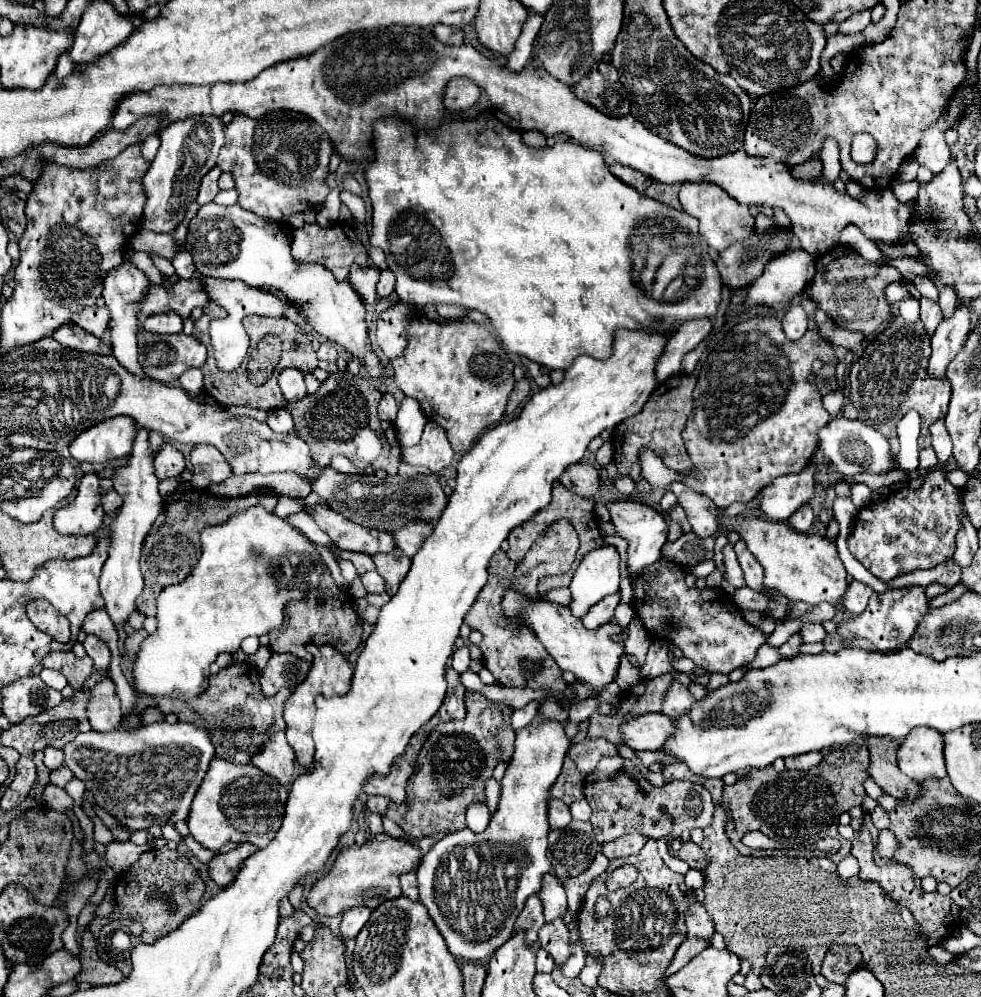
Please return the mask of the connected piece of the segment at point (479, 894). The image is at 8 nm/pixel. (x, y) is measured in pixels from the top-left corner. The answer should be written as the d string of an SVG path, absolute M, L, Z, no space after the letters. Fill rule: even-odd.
M536 716L526 728L518 730L516 734L516 748L514 748L514 756L506 768L506 776L502 780L502 798L500 798L500 806L496 810L496 814L492 816L488 828L482 832L482 834L474 834L470 832L468 828L460 830L460 832L452 832L452 834L446 834L442 840L438 840L428 854L422 856L420 860L420 866L416 870L418 874L418 902L422 902L426 908L428 908L428 916L432 918L432 922L440 928L440 934L444 936L446 944L448 944L448 950L456 956L456 958L464 958L464 960L470 960L470 962L484 962L486 958L490 958L510 936L512 936L512 928L514 928L514 922L518 918L518 914L522 912L524 908L524 902L532 896L532 894L538 894L540 890L540 882L542 882L542 874L546 874L550 870L550 862L546 858L546 838L548 838L548 832L550 832L550 826L548 826L548 816L546 816L546 810L548 810L548 800L550 800L550 786L556 782L560 770L562 770L562 764L564 764L564 756L570 748L570 738L564 734L564 724L558 722L558 720L548 720L548 718L542 718L542 716Z

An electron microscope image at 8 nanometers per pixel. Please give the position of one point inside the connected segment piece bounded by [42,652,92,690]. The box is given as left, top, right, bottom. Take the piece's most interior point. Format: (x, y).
(76, 670)

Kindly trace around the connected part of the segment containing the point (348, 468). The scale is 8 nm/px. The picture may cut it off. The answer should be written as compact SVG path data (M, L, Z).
M342 455L334 457L330 462L330 466L336 471L344 474L356 473L356 467L354 466L354 464L350 460L348 460L348 458Z

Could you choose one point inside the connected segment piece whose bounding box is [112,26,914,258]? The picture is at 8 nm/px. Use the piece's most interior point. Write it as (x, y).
(397, 71)

